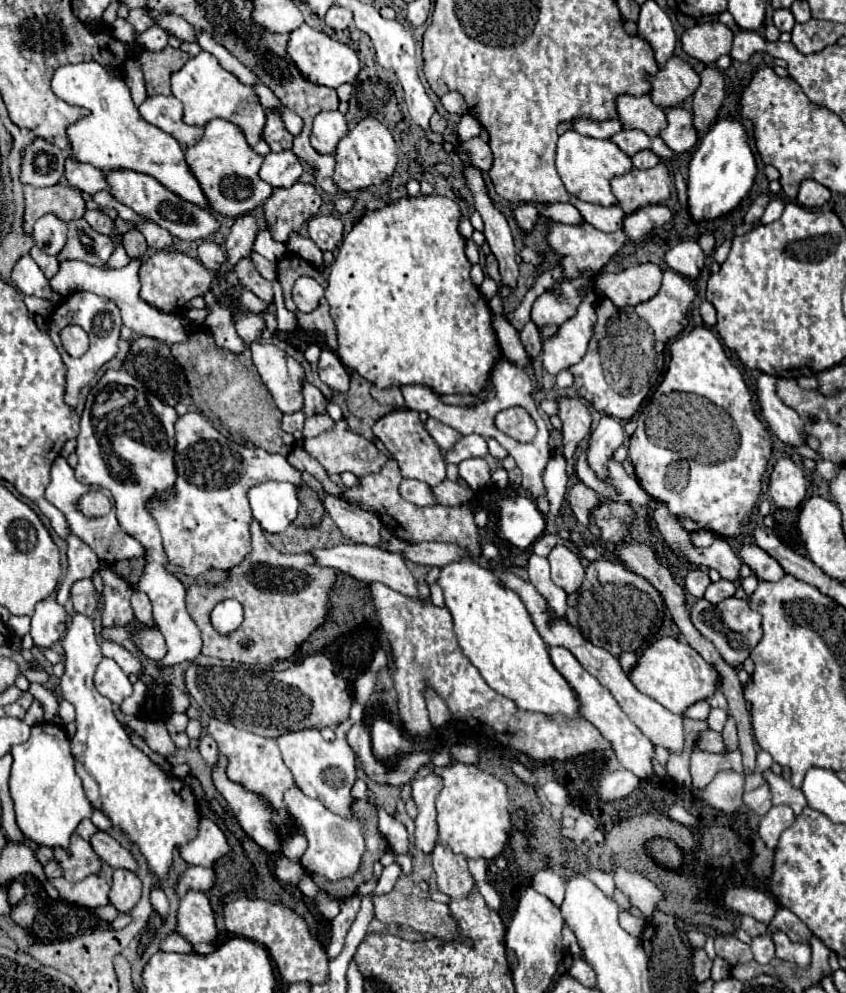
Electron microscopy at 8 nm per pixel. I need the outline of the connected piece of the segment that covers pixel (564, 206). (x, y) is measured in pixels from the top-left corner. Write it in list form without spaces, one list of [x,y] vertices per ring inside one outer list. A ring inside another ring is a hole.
[[[547,203],[547,205],[539,205],[539,213],[543,217],[559,221],[559,223],[569,223],[569,225],[581,225],[583,223],[581,213],[571,203]]]

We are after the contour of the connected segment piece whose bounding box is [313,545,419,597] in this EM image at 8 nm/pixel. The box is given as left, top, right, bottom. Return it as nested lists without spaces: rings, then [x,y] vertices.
[[[337,545],[337,547],[329,547],[329,549],[315,549],[313,555],[317,557],[319,565],[325,567],[335,567],[355,579],[361,579],[365,583],[371,583],[373,579],[379,579],[379,583],[391,587],[393,591],[399,591],[403,595],[409,597],[417,597],[417,581],[413,579],[413,575],[409,573],[409,569],[405,567],[405,559],[401,553],[391,553],[391,551],[383,551],[379,547],[367,547],[367,545]]]

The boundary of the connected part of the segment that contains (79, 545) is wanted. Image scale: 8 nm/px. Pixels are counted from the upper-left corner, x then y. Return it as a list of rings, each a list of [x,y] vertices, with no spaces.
[[[69,535],[67,537],[67,563],[69,567],[67,567],[63,583],[57,590],[56,597],[57,602],[63,606],[69,599],[71,583],[91,578],[97,572],[100,559],[95,555],[95,551],[91,551],[91,547],[87,547],[87,543],[83,543],[79,537]]]

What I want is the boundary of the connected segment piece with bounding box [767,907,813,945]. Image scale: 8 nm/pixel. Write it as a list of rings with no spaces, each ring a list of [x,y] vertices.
[[[781,907],[779,911],[777,911],[777,915],[773,917],[773,921],[769,923],[769,931],[767,931],[767,935],[773,935],[773,933],[777,933],[777,931],[783,931],[791,941],[797,941],[797,943],[805,943],[805,945],[809,945],[809,939],[811,939],[811,931],[809,931],[809,927],[793,913],[793,911],[789,911],[787,907]]]

